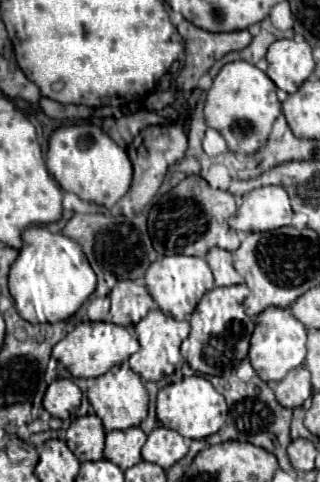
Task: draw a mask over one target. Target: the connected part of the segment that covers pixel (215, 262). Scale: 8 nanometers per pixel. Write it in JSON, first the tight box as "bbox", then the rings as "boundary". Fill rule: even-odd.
{"bbox":[206,247,246,287],"boundary":[[[212,247],[206,255],[206,263],[214,273],[214,287],[230,287],[230,285],[246,285],[244,278],[238,275],[232,263],[232,253]]]}

